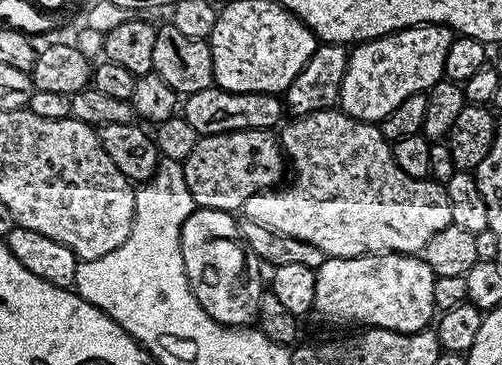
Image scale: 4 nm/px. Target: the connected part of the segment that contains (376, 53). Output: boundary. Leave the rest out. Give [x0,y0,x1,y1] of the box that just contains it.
[338,25,453,123]

